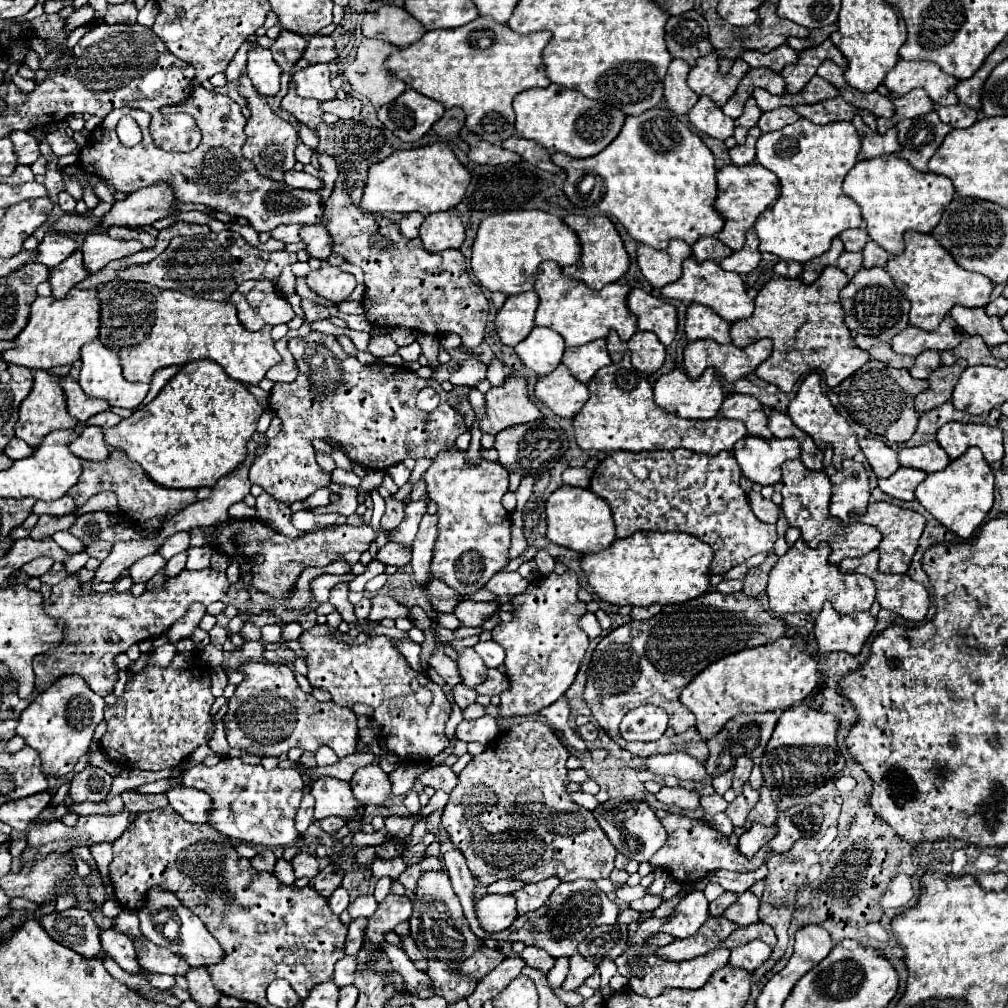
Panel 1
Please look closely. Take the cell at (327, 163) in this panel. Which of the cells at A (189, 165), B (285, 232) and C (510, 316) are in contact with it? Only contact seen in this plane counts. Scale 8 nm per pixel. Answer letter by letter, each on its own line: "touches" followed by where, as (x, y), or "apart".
A: touches (321, 199)
B: apart
C: apart

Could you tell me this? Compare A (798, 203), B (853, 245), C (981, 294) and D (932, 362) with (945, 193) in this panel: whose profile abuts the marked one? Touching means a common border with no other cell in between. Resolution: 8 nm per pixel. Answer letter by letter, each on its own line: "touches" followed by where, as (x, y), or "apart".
A: touches (850, 197)
B: touches (867, 231)
C: touches (903, 239)
D: apart

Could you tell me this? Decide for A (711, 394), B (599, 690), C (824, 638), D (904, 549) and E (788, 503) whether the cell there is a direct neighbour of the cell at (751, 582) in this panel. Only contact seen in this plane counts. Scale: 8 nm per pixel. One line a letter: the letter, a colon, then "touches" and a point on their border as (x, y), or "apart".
A: apart
B: touches (747, 595)
C: apart
D: apart
E: apart

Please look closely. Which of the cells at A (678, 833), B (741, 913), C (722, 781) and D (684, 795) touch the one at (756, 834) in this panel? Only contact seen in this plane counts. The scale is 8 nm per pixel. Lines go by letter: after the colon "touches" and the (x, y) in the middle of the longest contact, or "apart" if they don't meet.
A: touches (745, 856)
B: apart
C: apart
D: apart

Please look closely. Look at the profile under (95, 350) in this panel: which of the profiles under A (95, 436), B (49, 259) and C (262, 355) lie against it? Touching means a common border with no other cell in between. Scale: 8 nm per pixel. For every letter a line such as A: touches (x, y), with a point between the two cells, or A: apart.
A: apart
B: apart
C: touches (119, 363)

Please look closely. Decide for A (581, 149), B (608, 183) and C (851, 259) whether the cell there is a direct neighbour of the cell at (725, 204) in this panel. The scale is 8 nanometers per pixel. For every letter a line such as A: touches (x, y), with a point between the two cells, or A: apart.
A: apart
B: touches (715, 206)
C: apart

